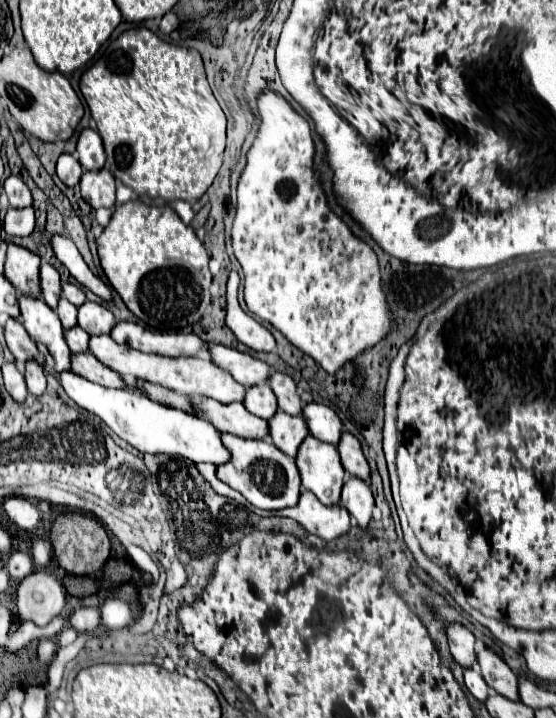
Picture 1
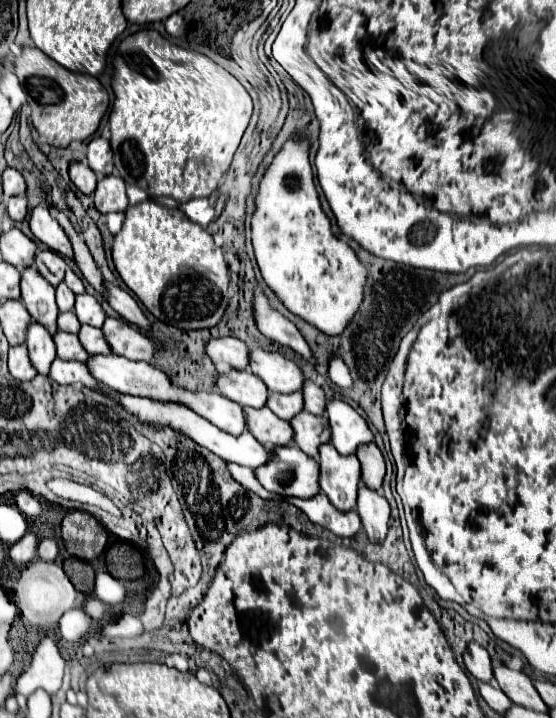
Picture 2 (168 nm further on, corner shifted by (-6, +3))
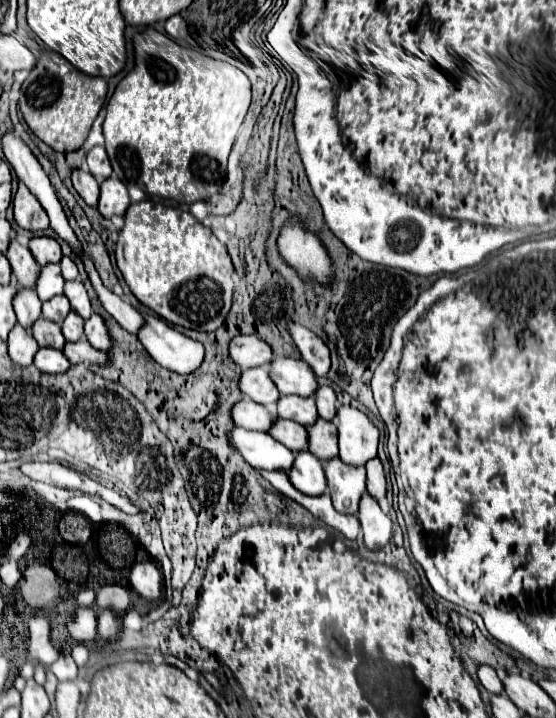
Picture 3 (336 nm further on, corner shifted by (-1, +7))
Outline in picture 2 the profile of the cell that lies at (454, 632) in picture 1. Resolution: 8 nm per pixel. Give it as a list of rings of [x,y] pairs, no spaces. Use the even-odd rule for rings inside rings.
[[[471,642],[469,644],[469,656],[463,656],[467,670],[479,680],[479,682],[493,682],[493,668],[491,658],[485,648]]]

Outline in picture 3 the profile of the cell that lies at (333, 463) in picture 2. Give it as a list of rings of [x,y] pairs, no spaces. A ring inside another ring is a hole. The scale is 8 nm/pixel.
[[[338,456],[326,460],[324,464],[328,494],[332,504],[342,514],[356,514],[360,496],[366,490],[366,472],[364,466],[342,464]]]

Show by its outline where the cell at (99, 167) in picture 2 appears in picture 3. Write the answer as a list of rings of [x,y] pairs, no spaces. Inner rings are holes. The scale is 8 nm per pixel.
[[[94,146],[94,148],[88,152],[86,162],[88,162],[88,168],[90,168],[92,176],[96,176],[98,182],[104,182],[104,180],[112,174],[112,166],[110,166],[110,160],[108,160],[108,156],[106,156],[104,146]]]

